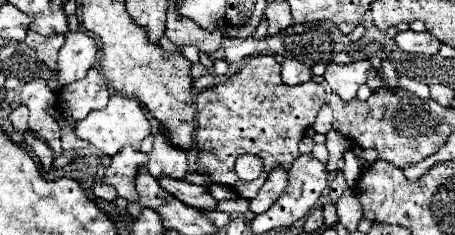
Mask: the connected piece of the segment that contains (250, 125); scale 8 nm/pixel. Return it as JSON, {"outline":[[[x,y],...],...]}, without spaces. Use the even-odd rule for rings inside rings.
{"outline":[[[254,56],[240,72],[222,84],[216,84],[198,94],[198,128],[196,128],[196,172],[206,174],[214,184],[232,188],[238,196],[252,200],[260,190],[266,174],[282,164],[286,170],[300,156],[298,142],[306,128],[314,124],[318,110],[324,106],[324,88],[316,82],[288,86],[280,80],[280,64],[274,56]],[[242,154],[262,158],[266,172],[252,180],[240,180],[234,172],[234,162]]]}

